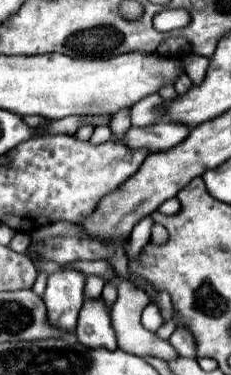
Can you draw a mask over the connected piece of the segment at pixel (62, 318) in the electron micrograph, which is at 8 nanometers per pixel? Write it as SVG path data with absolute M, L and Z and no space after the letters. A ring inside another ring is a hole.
M65 267L49 275L43 301L49 311L49 321L65 331L73 331L77 313L83 305L85 275L77 269Z

